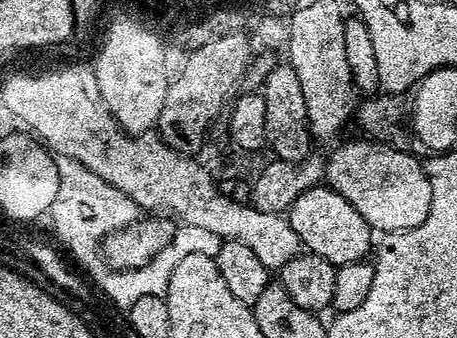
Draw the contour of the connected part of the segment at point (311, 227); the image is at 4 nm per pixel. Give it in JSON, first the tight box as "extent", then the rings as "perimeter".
{"extent":[288,184,372,267],"perimeter":[[[319,184],[308,188],[297,200],[290,205],[288,211],[290,227],[296,232],[299,243],[309,253],[320,256],[328,260],[334,267],[344,264],[361,262],[367,257],[366,254],[372,250],[372,231],[370,225],[340,196],[329,186]]]}

